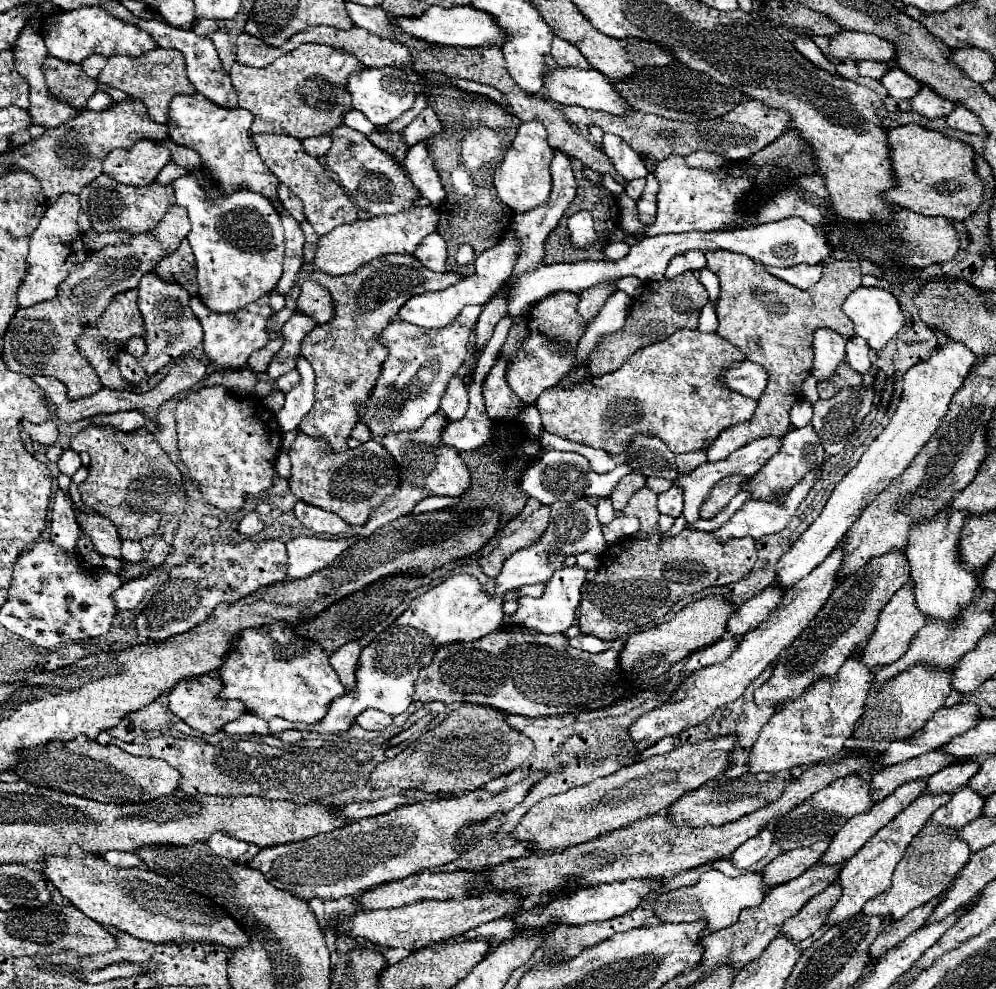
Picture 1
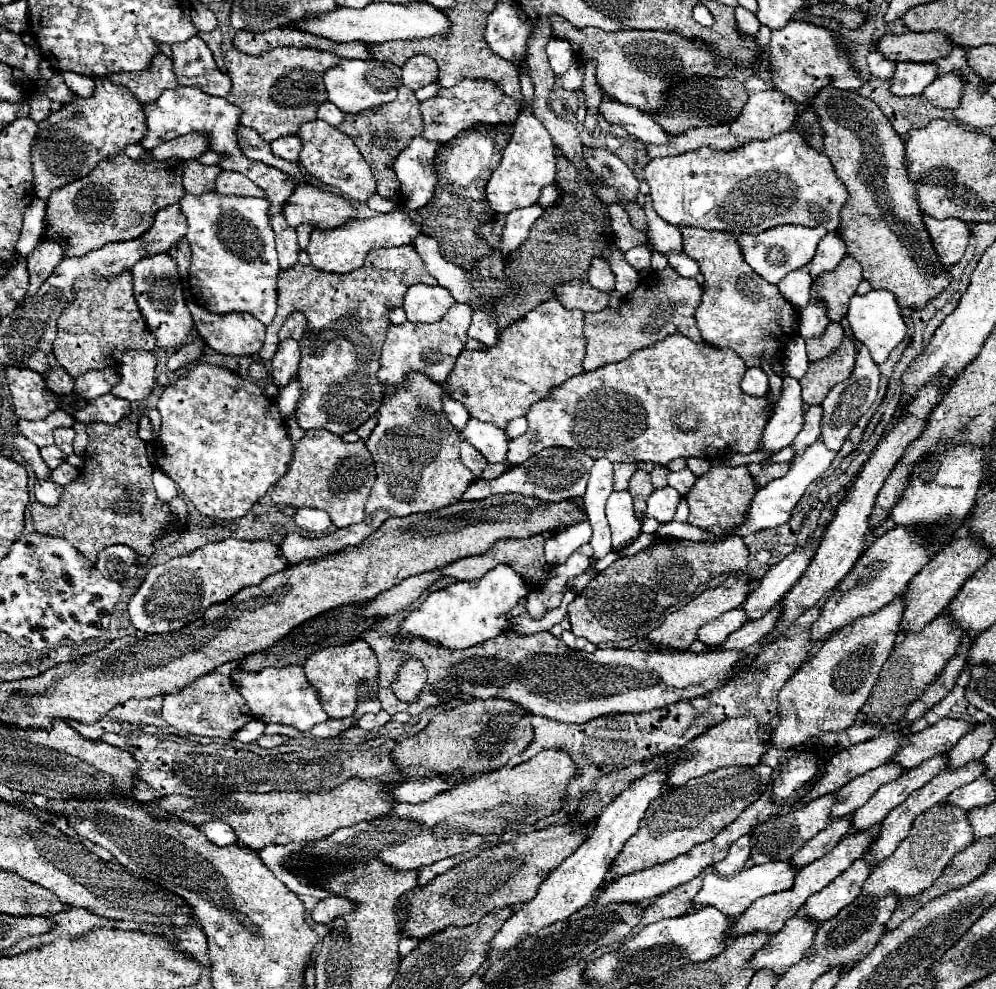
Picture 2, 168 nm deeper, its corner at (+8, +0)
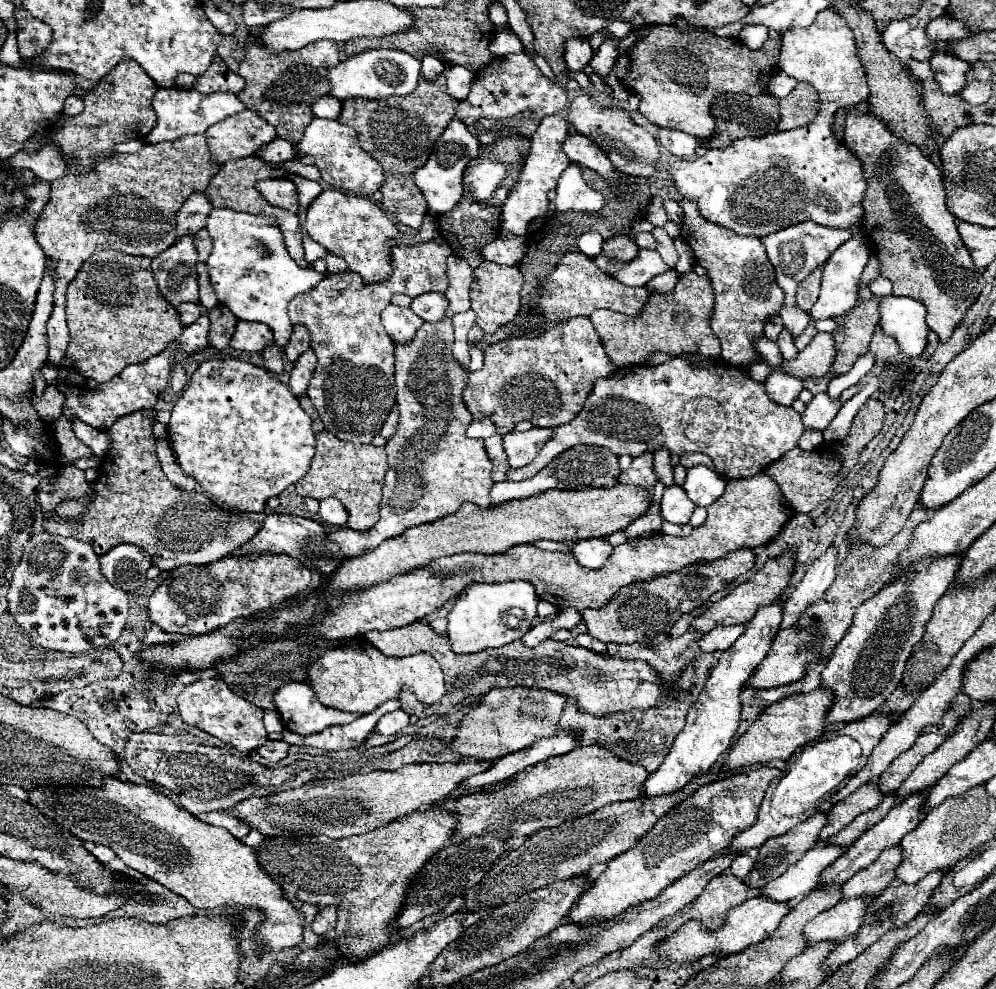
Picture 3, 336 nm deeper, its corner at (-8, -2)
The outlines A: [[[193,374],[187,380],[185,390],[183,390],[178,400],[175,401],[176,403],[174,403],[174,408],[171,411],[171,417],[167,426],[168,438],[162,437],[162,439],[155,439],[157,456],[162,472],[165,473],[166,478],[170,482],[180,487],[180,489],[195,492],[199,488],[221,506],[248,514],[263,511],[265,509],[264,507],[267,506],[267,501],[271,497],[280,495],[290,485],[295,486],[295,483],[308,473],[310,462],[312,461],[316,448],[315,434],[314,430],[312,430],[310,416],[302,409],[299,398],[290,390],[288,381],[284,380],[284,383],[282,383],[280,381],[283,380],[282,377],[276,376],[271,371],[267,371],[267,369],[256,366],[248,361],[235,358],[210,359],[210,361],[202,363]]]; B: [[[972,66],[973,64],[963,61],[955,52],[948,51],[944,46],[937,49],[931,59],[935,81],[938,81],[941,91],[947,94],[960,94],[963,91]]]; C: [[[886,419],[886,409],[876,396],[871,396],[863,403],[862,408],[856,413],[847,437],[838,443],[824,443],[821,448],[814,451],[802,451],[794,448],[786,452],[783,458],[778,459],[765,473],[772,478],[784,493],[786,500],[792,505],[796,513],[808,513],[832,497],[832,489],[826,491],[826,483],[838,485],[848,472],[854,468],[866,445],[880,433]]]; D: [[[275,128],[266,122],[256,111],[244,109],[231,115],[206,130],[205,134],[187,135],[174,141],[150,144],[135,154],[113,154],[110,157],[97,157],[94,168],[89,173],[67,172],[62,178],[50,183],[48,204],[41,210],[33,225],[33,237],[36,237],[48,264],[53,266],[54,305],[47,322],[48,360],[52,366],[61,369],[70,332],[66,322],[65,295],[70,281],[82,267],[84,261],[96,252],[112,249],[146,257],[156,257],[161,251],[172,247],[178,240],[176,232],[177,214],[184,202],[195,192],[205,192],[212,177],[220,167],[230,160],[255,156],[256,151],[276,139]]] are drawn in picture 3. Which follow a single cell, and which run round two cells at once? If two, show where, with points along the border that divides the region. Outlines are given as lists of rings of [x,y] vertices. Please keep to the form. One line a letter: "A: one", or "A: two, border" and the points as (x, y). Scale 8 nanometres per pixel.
A: two, border (167, 438), (177, 463), (196, 481), (199, 487)
B: one
C: one
D: two, border (205, 134), (209, 150), (223, 163)

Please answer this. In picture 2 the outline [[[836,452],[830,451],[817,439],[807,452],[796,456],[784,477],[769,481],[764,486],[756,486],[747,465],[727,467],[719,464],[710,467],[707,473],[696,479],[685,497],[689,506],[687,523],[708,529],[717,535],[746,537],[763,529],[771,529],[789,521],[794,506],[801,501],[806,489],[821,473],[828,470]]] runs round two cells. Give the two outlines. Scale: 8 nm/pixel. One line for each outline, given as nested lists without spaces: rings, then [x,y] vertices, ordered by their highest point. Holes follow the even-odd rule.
[[[817,439],[811,447],[808,447],[807,452],[796,456],[789,463],[790,468],[788,473],[784,474],[784,477],[769,481],[764,486],[757,486],[752,499],[749,500],[748,510],[745,510],[745,516],[743,516],[742,521],[728,528],[726,535],[744,538],[753,533],[763,531],[763,529],[771,529],[787,523],[793,513],[794,506],[798,501],[801,501],[806,489],[821,473],[828,470],[828,466],[832,464],[832,460],[835,458],[836,452],[830,451],[821,439]]]
[[[719,464],[710,467],[707,473],[696,479],[685,497],[689,506],[687,523],[698,528],[708,529],[717,535],[726,535],[728,528],[742,521],[756,488],[754,478],[747,465],[727,467],[725,464]]]

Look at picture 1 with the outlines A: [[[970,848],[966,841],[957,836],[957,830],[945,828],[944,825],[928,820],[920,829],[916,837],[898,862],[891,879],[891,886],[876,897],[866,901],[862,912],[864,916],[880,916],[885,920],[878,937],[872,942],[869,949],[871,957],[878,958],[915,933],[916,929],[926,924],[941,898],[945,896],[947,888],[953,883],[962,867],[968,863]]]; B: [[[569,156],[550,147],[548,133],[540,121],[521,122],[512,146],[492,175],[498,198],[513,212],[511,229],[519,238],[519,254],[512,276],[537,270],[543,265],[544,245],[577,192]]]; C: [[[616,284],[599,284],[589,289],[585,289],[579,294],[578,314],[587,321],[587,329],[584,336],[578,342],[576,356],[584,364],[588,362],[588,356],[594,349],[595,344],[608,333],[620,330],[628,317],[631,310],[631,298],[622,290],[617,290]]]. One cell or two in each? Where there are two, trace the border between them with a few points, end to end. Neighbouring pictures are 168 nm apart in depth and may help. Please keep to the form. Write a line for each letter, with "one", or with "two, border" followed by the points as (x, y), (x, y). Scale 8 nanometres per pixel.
A: two, border (946, 890), (944, 889), (937, 896), (913, 908), (900, 919), (886, 923)
B: two, border (555, 150), (549, 165), (551, 188), (547, 199), (534, 208), (514, 215)
C: two, border (617, 290), (604, 301), (599, 311), (587, 324)

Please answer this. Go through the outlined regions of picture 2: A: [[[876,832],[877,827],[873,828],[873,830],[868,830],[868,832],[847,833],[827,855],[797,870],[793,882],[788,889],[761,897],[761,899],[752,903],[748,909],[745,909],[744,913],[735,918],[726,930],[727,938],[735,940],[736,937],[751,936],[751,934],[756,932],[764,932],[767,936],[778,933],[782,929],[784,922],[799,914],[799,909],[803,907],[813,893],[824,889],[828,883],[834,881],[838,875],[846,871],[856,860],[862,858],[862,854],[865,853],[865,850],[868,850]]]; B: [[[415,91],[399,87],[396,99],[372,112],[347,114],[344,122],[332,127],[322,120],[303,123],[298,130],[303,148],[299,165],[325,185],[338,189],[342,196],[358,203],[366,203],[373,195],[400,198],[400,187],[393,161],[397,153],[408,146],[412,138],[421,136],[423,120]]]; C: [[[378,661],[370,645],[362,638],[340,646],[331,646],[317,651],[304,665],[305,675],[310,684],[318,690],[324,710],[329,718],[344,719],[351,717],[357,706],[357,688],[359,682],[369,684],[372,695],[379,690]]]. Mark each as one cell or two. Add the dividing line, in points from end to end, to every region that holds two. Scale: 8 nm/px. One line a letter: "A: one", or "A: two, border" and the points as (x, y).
A: one
B: two, border (338, 128), (353, 141), (355, 147), (367, 162), (375, 179), (377, 193)
C: one

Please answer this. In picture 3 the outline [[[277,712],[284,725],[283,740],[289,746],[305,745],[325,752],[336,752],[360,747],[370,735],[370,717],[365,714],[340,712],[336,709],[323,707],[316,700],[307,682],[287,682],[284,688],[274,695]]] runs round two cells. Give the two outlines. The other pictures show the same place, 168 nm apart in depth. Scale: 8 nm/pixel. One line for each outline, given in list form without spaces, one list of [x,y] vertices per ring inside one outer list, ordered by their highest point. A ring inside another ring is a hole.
[[[287,682],[274,695],[277,712],[287,731],[299,735],[320,733],[327,727],[353,723],[361,714],[323,707],[307,682]]]
[[[361,714],[361,717],[355,719],[353,723],[330,726],[320,733],[303,736],[284,729],[281,735],[284,742],[293,748],[305,745],[305,747],[315,747],[325,752],[336,752],[360,747],[370,735],[370,731],[372,731],[370,717]]]

